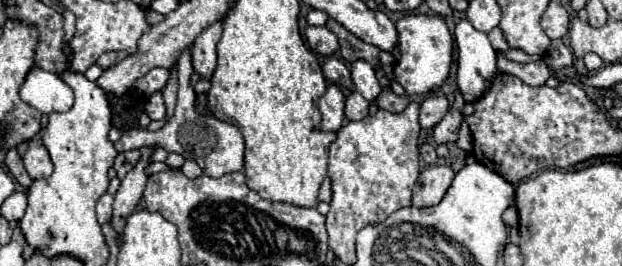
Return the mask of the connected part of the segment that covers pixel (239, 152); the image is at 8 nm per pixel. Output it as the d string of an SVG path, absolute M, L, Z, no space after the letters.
M190 50L180 56L176 70L178 70L180 88L178 88L178 106L176 106L174 116L158 132L152 132L146 128L126 130L120 140L114 144L116 150L124 152L124 150L140 149L142 146L158 144L166 152L178 152L186 160L194 160L202 168L202 172L212 178L220 178L228 172L242 170L244 168L244 138L242 138L240 130L230 122L222 122L214 116L200 116L194 110L194 88L190 86L190 76L194 70L192 70Z

